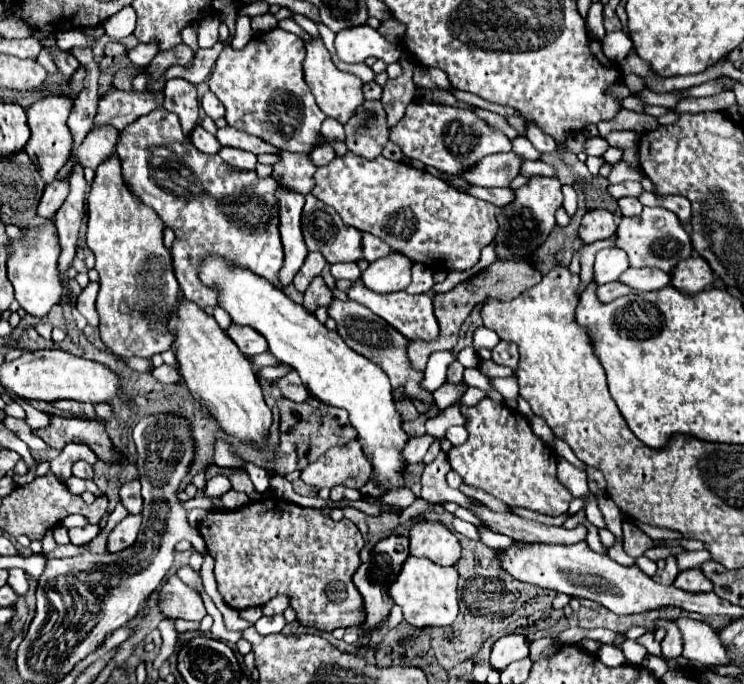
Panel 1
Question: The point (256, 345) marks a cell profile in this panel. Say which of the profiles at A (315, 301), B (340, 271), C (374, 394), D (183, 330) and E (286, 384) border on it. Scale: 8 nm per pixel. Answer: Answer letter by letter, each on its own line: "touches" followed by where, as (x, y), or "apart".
A: apart
B: apart
C: touches (255, 330)
D: touches (235, 344)
E: apart

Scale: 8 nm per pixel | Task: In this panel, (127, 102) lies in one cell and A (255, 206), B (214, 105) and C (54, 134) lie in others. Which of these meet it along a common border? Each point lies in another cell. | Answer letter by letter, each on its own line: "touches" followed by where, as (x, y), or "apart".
A: touches (138, 117)
B: apart
C: apart

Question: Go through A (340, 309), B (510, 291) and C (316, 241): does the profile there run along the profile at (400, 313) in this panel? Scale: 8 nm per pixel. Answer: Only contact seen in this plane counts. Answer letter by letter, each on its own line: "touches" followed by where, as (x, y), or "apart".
A: touches (380, 317)
B: touches (437, 325)
C: apart

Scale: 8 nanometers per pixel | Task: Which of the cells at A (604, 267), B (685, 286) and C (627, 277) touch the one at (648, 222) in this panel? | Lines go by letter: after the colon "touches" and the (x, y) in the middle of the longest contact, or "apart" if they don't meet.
A: touches (625, 254)
B: touches (678, 262)
C: touches (650, 268)

